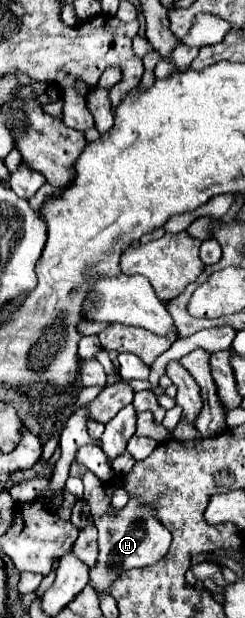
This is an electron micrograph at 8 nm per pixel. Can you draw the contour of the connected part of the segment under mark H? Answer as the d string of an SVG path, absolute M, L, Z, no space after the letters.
M88 471L84 477L84 499L90 505L90 513L94 517L94 525L98 527L98 561L94 569L90 571L90 585L94 591L110 593L112 583L120 577L122 571L134 569L140 565L154 565L158 563L170 549L172 533L156 519L156 509L152 505L146 505L138 501L138 497L130 497L128 505L118 509L113 515L111 499L106 496L106 486L92 471Z

